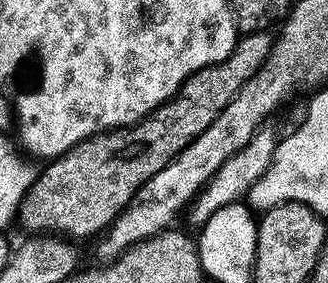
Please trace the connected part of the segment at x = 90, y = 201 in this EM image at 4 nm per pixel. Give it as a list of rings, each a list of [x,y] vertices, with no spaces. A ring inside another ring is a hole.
[[[269,32],[244,33],[239,36],[238,41],[232,47],[232,55],[215,65],[204,67],[196,71],[190,78],[178,88],[170,100],[165,101],[160,108],[153,109],[143,121],[138,121],[134,125],[127,125],[125,129],[112,129],[105,133],[97,133],[86,141],[81,141],[76,147],[72,147],[60,157],[55,157],[49,162],[50,165],[41,170],[35,183],[27,191],[26,197],[17,210],[17,220],[22,220],[22,225],[34,235],[61,235],[66,239],[74,237],[88,237],[92,233],[99,233],[114,224],[119,213],[133,201],[141,185],[146,185],[156,171],[168,167],[188,143],[192,143],[236,99],[240,87],[260,71],[264,59],[268,59],[270,49],[274,46],[274,37]]]

